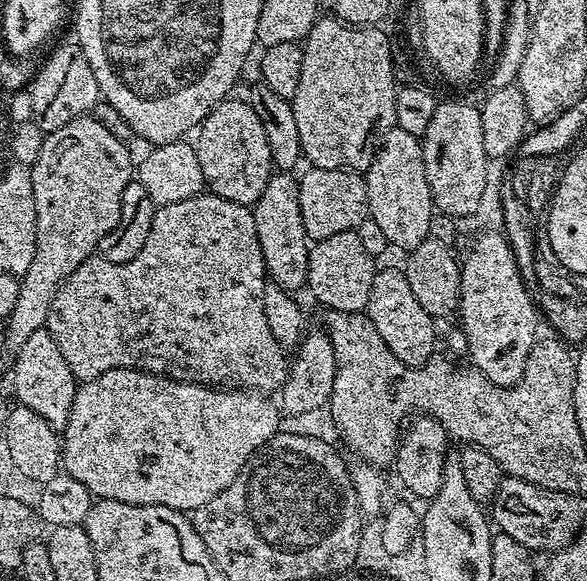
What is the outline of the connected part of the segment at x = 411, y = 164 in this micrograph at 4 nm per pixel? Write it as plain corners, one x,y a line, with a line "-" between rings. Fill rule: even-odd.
397,125
381,135
374,152
374,159
364,172
368,189
368,216
384,232
387,244
403,249
420,245
430,238
428,221
435,213
434,198
422,160
422,140
412,133
404,133

